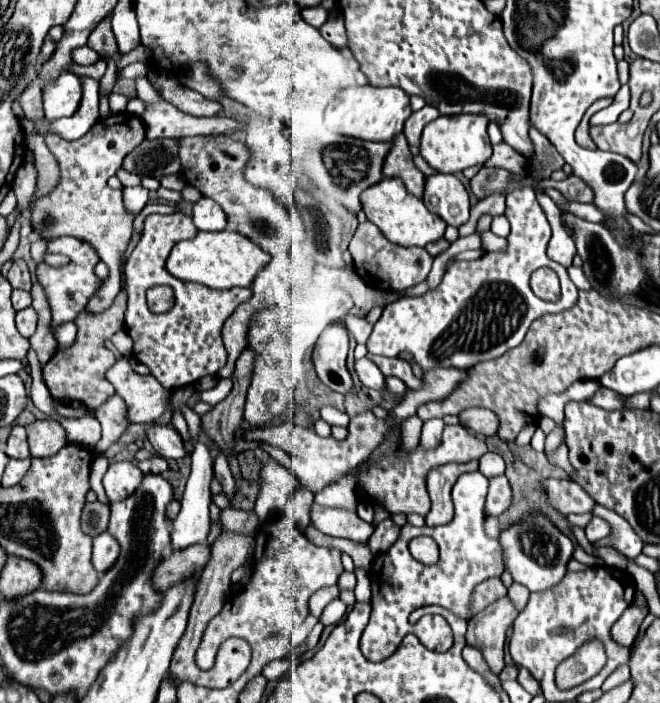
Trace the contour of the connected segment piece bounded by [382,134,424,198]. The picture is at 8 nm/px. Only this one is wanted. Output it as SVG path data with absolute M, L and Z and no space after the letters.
M404 134L394 136L392 148L382 166L382 176L384 178L400 178L412 196L418 196L418 198L422 196L424 174L414 166L412 154L408 150L408 142L404 140Z

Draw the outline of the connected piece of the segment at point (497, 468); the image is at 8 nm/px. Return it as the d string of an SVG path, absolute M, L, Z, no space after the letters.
M486 452L482 458L480 458L480 472L490 478L490 476L498 476L498 474L504 474L504 460L500 454L494 454L494 452Z

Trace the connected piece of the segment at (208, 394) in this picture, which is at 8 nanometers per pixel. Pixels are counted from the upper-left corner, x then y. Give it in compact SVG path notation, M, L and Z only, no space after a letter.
M220 380L216 388L212 390L198 390L198 396L202 402L210 404L210 406L216 406L218 402L222 402L232 390L232 380Z

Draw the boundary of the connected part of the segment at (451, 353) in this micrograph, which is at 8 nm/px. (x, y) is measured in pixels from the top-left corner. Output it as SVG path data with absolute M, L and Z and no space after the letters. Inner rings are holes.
M522 186L508 192L504 216L510 222L506 250L486 252L470 262L454 260L434 290L428 290L420 298L404 296L388 304L366 342L370 354L394 358L406 350L414 354L422 370L438 366L470 368L478 362L500 358L516 348L536 318L570 310L576 304L578 288L568 278L566 268L546 256L552 230L534 190ZM542 266L552 268L560 278L562 296L558 302L544 302L530 290L530 274Z

